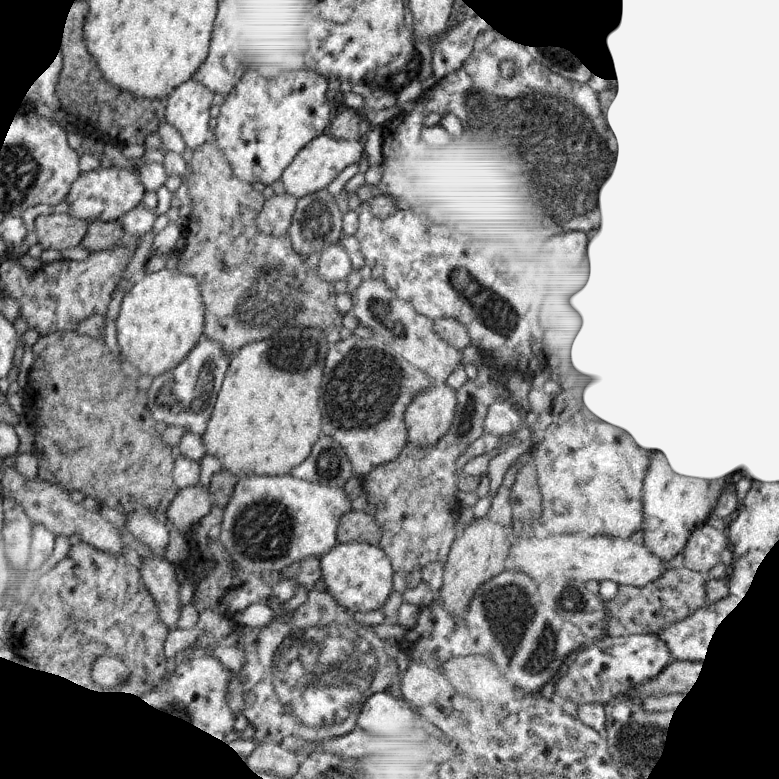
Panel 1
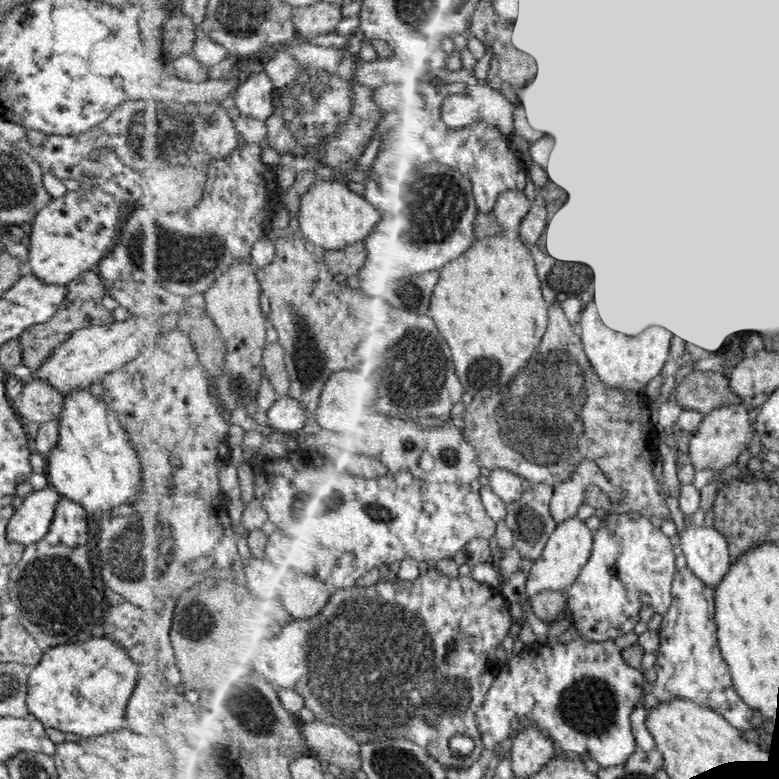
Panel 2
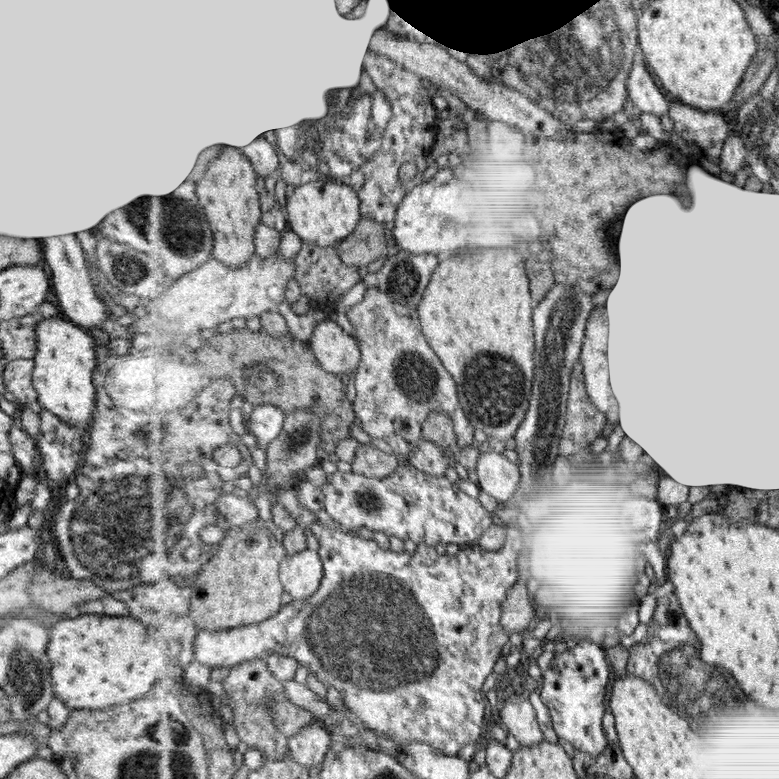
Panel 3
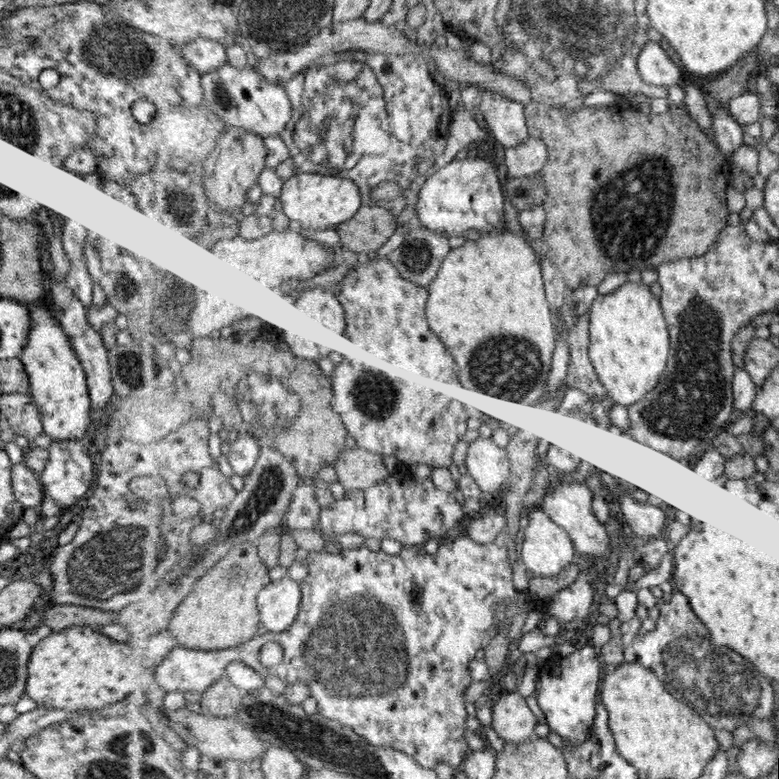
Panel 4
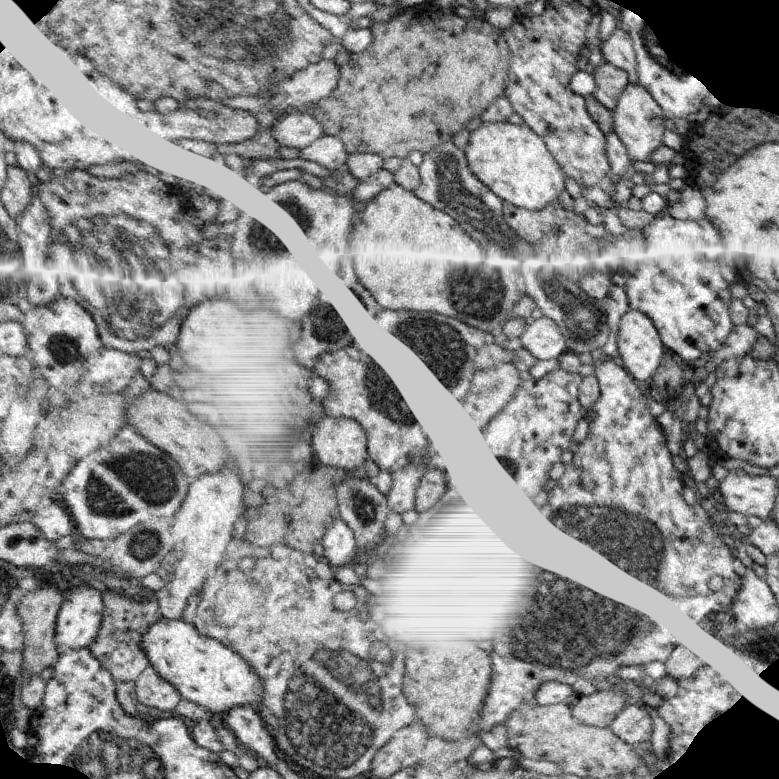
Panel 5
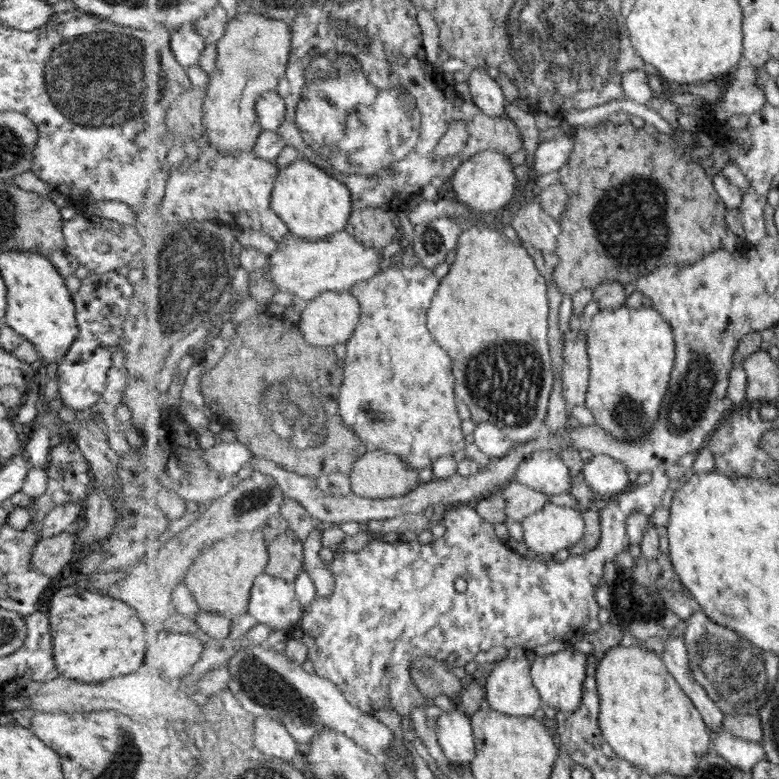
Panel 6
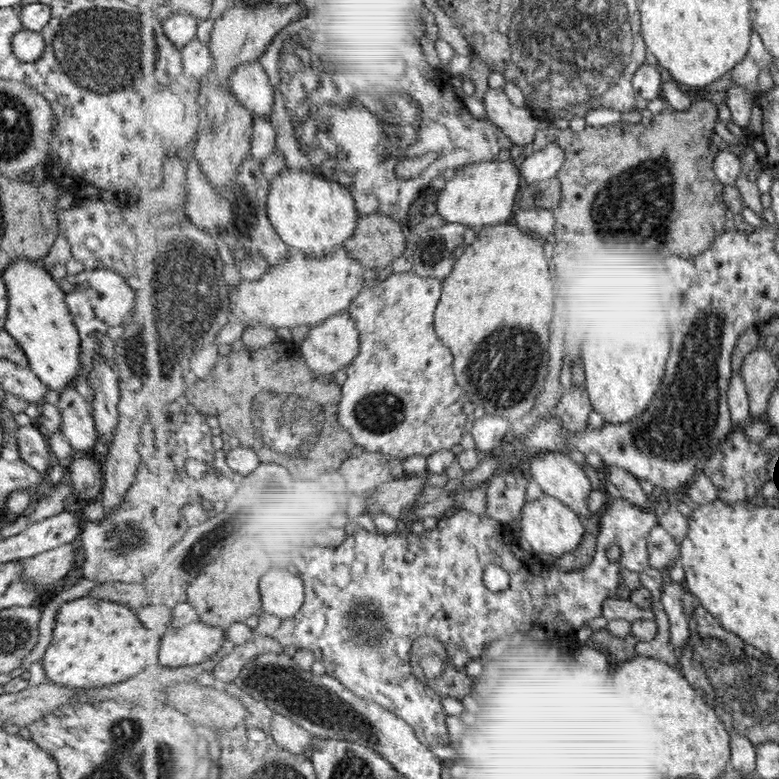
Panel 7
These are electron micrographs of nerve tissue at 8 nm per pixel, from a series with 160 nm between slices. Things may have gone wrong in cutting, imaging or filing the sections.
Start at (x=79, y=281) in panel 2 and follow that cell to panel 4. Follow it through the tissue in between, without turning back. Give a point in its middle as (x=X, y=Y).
(x=10, y=374)

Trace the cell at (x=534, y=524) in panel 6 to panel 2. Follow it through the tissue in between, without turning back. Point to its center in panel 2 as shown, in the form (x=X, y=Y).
(x=571, y=549)

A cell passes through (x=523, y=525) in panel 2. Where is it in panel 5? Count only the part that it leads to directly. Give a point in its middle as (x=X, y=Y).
(x=448, y=181)

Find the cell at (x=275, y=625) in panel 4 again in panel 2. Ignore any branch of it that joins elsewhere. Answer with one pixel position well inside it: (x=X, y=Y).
(x=304, y=595)

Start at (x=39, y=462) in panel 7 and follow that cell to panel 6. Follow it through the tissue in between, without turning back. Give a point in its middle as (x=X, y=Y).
(x=6, y=441)

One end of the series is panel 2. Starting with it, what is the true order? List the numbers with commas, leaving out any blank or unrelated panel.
2, 1, 5, 3, 4, 7, 6

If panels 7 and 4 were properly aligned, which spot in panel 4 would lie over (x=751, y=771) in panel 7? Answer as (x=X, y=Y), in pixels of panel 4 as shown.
(x=723, y=764)

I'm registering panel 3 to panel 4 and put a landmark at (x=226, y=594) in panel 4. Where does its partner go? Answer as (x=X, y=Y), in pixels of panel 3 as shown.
(x=244, y=562)

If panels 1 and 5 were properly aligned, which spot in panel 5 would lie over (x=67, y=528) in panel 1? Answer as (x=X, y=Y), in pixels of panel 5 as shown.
(x=338, y=39)

